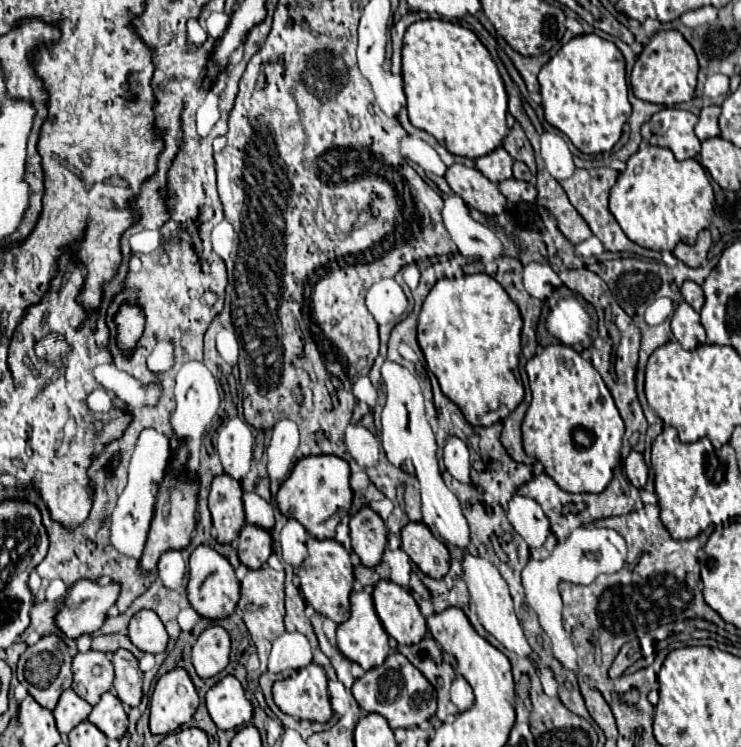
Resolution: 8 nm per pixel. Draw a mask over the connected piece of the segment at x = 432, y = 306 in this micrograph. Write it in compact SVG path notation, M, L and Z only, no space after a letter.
M475 273L461 279L441 279L423 301L417 325L417 341L425 355L429 371L437 377L441 391L449 397L475 427L491 427L503 421L523 399L519 371L521 353L521 315L505 289L489 275Z

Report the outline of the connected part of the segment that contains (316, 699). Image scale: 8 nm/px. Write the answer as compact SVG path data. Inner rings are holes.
M309 663L305 669L293 671L287 679L275 681L273 699L283 713L295 719L325 723L333 713L327 693L327 675L317 663Z

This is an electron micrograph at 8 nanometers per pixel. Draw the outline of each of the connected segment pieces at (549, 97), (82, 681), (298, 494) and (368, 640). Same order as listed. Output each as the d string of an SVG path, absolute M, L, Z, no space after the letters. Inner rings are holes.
M599 35L573 37L539 73L545 121L565 133L585 155L611 151L631 115L625 79L625 59L615 43L601 39Z
M87 651L73 657L73 691L95 705L113 685L113 663L107 653Z
M309 455L295 463L289 479L281 485L277 493L279 511L285 517L297 519L307 533L317 539L335 537L335 527L349 515L353 491L349 485L349 463L335 455Z
M365 591L351 593L351 617L347 621L343 621L341 625L337 625L337 639L335 641L337 641L339 651L347 659L359 663L365 671L371 667L377 667L385 661L385 657L389 653L389 635L385 633L379 617L375 613L373 599L369 593L365 593Z

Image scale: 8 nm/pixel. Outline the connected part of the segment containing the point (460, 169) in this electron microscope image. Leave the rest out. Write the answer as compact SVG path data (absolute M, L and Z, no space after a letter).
M451 165L445 173L445 179L453 193L459 195L471 209L477 209L485 215L501 215L505 211L505 197L481 171L465 165Z

